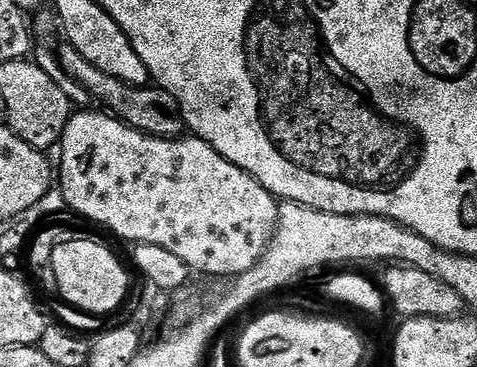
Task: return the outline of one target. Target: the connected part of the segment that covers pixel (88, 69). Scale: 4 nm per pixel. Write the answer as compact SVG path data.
M68 42L58 47L58 56L64 72L87 89L90 97L101 100L104 103L102 105L118 120L124 121L125 124L141 132L147 132L150 136L162 136L165 139L174 139L184 133L186 127L185 120L182 118L181 104L162 88L149 84L136 87L123 82L122 79L114 78L88 62L87 58L79 54Z

